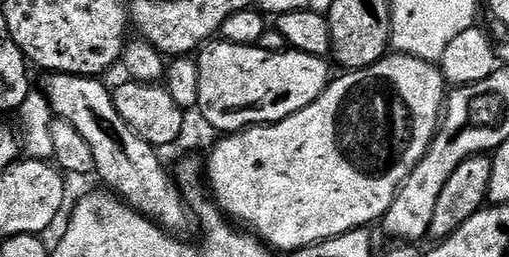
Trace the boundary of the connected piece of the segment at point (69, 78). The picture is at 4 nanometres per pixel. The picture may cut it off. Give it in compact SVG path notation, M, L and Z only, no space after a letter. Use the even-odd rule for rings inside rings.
M47 72L40 84L40 90L46 97L53 116L59 121L72 123L84 143L92 147L94 173L103 181L107 190L121 197L127 205L149 217L161 229L171 235L186 235L192 225L192 210L182 195L181 188L173 176L166 174L162 161L158 158L159 150L140 139L120 119L116 111L113 92L105 89L97 77L81 77L71 73Z

